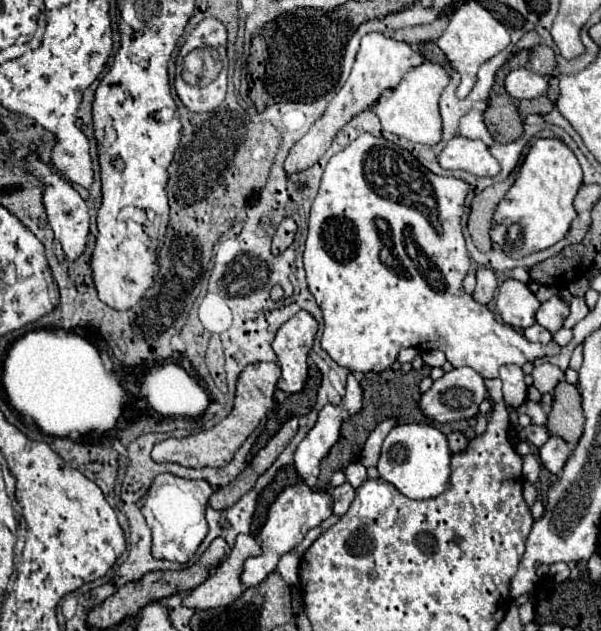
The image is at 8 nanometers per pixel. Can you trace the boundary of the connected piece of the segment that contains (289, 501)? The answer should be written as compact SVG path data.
M304 482L294 484L294 486L286 486L268 508L266 522L260 530L260 548L262 548L262 552L244 562L242 584L244 586L258 586L270 572L276 570L278 558L282 554L294 550L302 542L306 532L310 528L318 526L330 514L332 514L332 496L326 490L314 490L314 488L306 486Z

